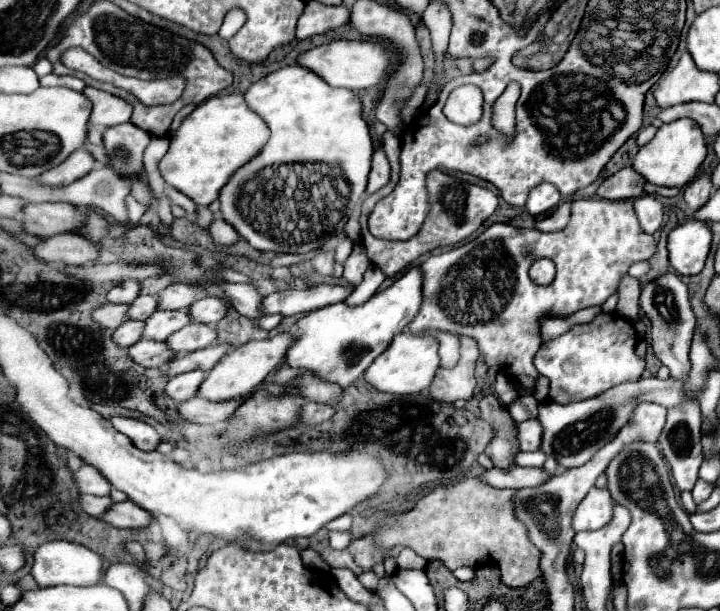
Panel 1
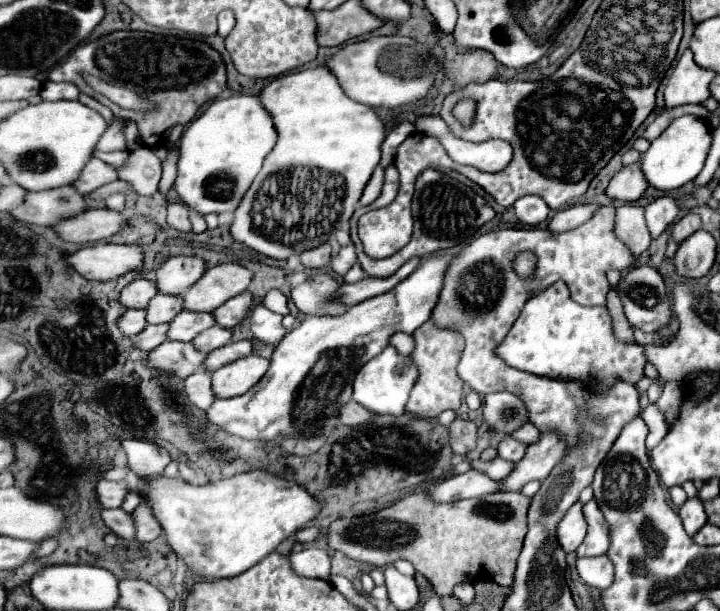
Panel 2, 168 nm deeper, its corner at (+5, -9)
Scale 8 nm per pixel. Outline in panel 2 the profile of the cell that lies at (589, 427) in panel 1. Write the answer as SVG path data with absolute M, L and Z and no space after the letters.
M542 432L540 438L528 446L526 456L516 462L516 472L504 478L504 484L508 484L504 492L522 490L522 486L530 480L544 480L552 472L552 468L564 460L566 452L568 446L560 432Z

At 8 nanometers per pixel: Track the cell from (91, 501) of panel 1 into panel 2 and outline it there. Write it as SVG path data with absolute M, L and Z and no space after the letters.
M114 508L114 510L102 510L102 520L104 524L114 532L118 534L120 538L124 540L132 540L134 538L134 524L132 524L132 518L130 514L126 514L122 508Z

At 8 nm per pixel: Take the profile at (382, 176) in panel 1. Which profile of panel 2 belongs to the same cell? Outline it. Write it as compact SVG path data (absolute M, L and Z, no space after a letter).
M378 166L378 168L374 170L374 174L372 174L372 178L370 178L370 182L368 182L366 190L364 190L364 194L362 194L362 198L360 198L360 204L362 204L362 206L374 202L374 200L380 196L380 192L382 192L382 182L384 182L384 168Z

